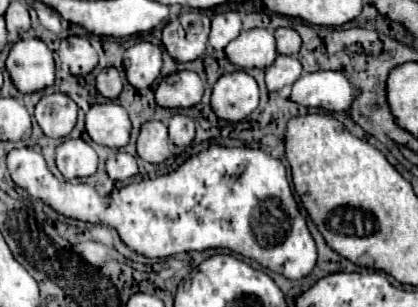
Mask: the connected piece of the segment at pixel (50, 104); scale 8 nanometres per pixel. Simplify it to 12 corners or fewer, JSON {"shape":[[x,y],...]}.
{"shape":[[66,94],[42,96],[34,112],[42,132],[66,138],[78,106]]}

